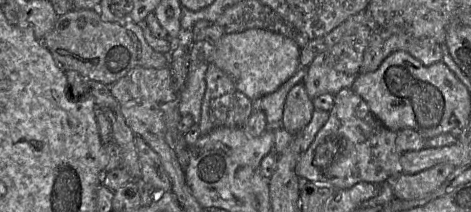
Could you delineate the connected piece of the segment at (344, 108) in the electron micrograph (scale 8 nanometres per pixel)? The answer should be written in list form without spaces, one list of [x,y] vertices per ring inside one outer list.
[[[350,88],[335,95],[329,118],[316,134],[308,150],[300,156],[295,171],[312,183],[329,184],[336,190],[349,189],[359,182],[382,184],[400,174],[401,154],[396,148],[397,133],[385,127],[370,111],[367,103]]]

